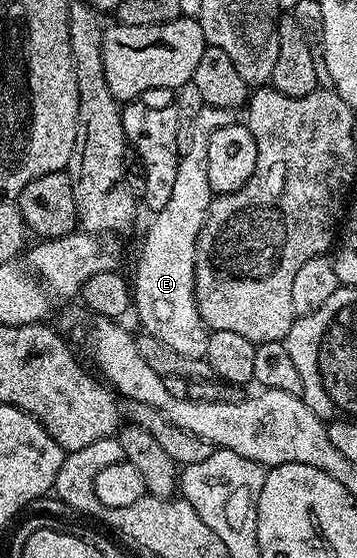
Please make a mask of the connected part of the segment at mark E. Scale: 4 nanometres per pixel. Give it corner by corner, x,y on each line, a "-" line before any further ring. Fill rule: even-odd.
204,105
202,111
198,111
190,147
180,155
178,175
174,178
174,195
170,195
170,203
166,203
166,207
162,207
162,211
151,218
153,221
148,225
140,258
136,261
136,278
133,276
130,281
134,313
136,309
136,317
141,325
139,328
187,357
204,358
210,332
198,311
194,291
196,237
206,223
214,196
207,173
210,135
218,131
218,127
233,124
233,121
231,109

